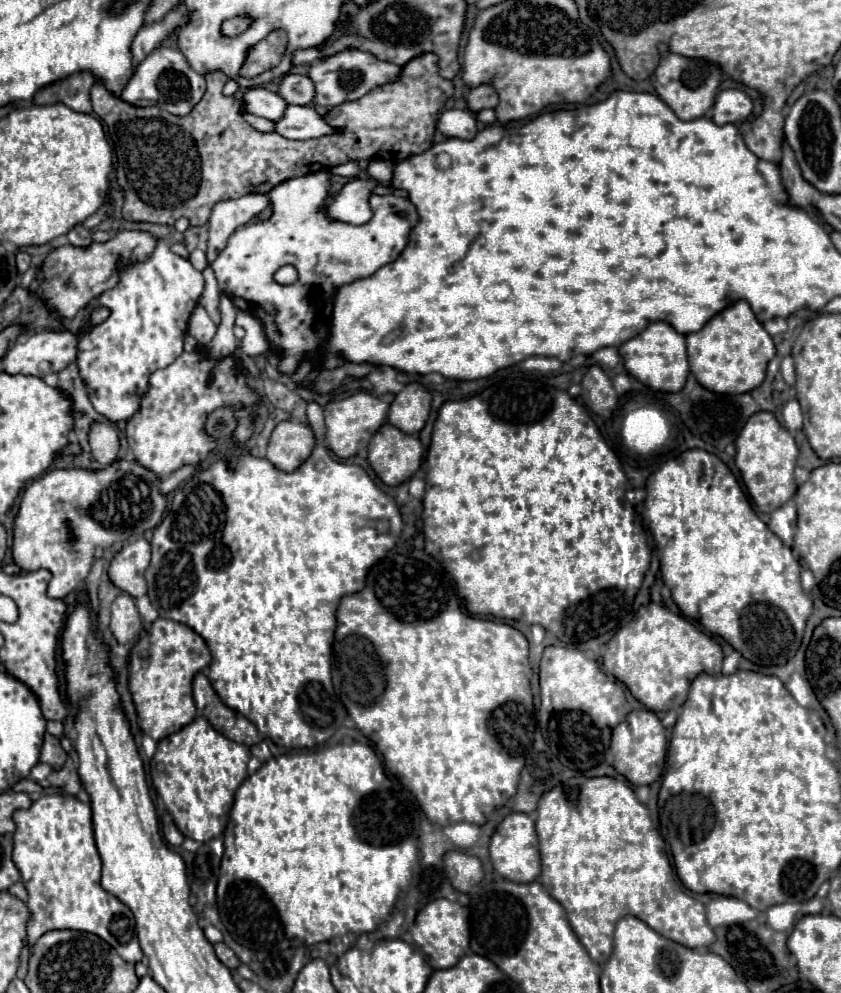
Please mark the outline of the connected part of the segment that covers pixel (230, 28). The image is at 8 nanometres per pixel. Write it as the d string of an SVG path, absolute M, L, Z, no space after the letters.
M238 16L223 22L222 30L224 34L230 34L230 37L237 36L243 33L251 23L250 16Z

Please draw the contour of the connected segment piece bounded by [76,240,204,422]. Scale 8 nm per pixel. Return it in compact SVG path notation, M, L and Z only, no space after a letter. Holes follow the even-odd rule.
M158 240L154 252L140 262L120 264L118 284L98 300L80 310L78 328L78 368L82 380L92 388L90 400L98 414L110 422L126 422L140 410L140 400L148 392L148 380L158 368L172 364L184 350L188 320L198 306L204 278L192 264L170 250L168 240ZM96 308L108 308L110 316L100 324L90 324Z

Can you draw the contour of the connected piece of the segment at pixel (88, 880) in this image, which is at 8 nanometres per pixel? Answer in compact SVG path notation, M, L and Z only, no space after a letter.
M48 794L28 810L16 810L14 822L14 864L28 890L28 908L32 908L28 944L36 944L48 930L80 930L106 940L126 962L140 962L142 950L130 908L100 888L102 862L94 842L90 804L74 796Z

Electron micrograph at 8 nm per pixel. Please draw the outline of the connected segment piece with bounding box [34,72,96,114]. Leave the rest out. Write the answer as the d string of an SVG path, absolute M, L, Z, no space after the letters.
M74 74L62 82L56 82L34 96L36 104L56 104L62 102L74 112L88 114L90 112L90 88L96 80L92 74Z

